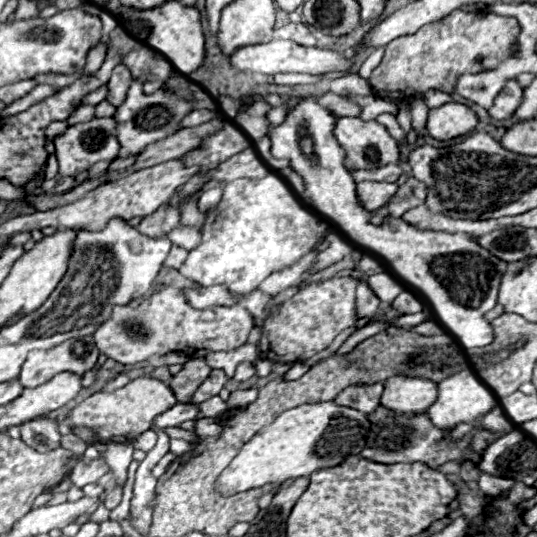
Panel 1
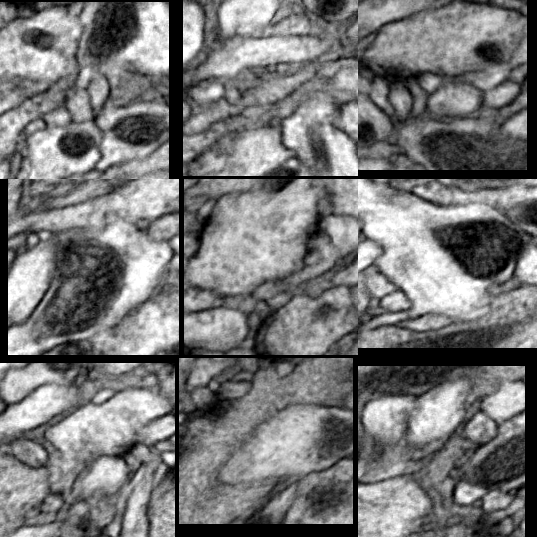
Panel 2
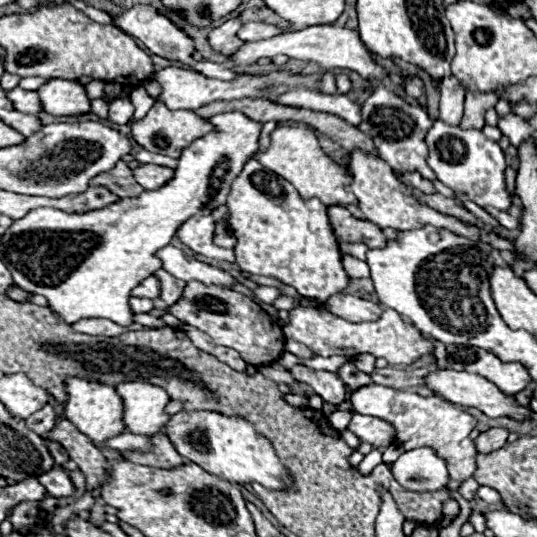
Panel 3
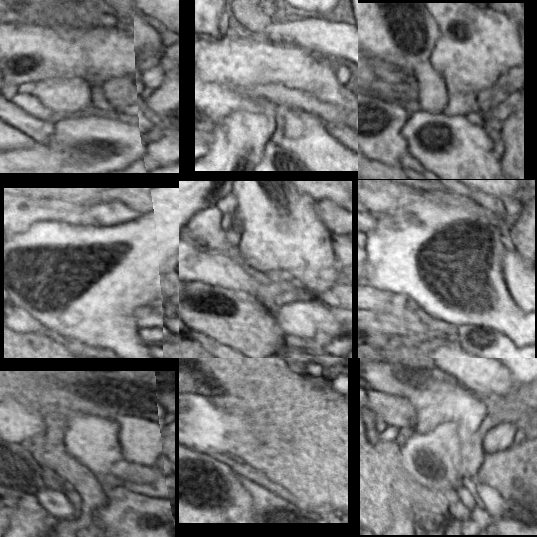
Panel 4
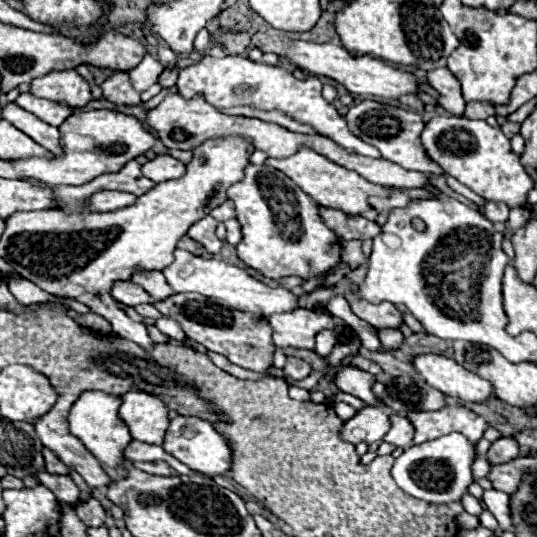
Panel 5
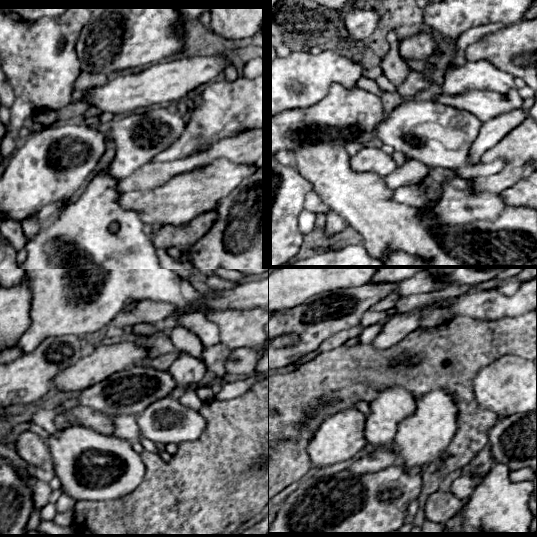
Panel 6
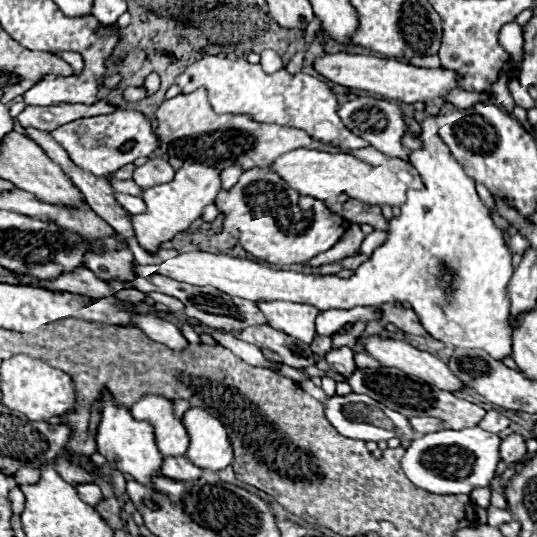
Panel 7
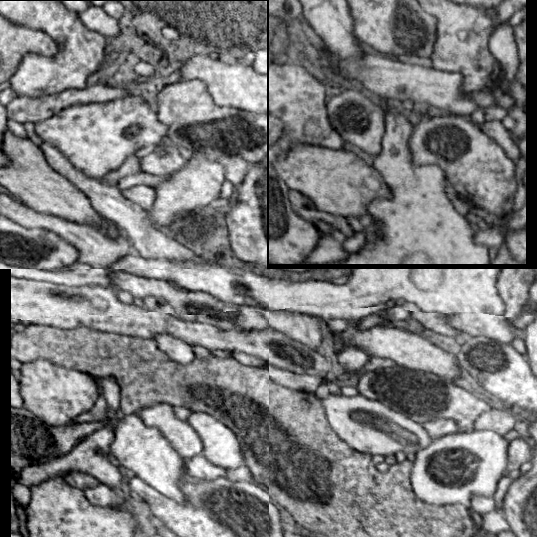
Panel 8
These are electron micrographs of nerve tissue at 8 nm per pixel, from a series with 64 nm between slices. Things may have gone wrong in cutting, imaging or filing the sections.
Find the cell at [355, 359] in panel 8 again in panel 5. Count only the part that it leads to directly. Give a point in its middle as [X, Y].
[350, 380]

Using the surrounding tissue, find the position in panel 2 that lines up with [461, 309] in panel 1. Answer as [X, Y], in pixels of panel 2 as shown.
[478, 281]

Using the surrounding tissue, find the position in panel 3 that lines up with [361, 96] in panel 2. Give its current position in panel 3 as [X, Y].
[158, 110]

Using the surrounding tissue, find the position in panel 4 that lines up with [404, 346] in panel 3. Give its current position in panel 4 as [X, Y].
[413, 328]

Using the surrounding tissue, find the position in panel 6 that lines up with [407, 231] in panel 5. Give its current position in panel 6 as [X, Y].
[122, 239]

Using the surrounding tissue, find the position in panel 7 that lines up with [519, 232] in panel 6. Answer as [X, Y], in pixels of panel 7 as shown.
[8, 231]

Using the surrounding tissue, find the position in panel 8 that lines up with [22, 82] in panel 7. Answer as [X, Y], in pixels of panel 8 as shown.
[9, 66]

